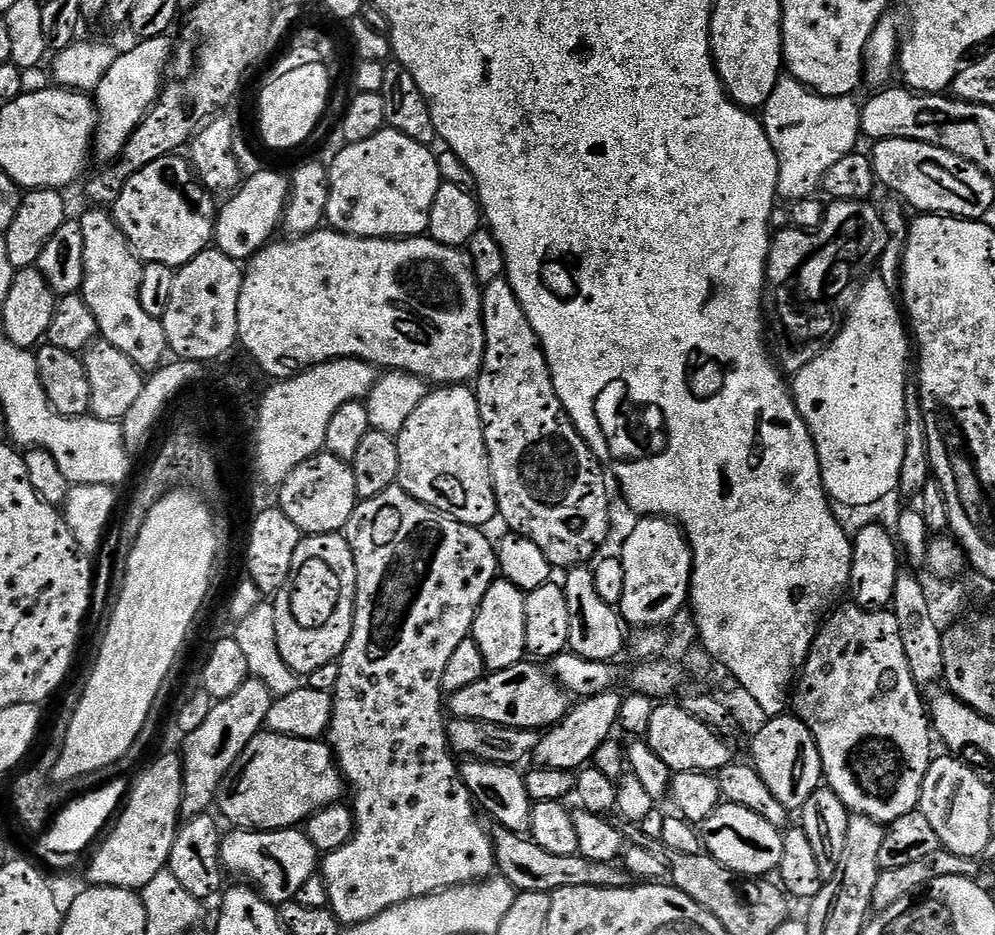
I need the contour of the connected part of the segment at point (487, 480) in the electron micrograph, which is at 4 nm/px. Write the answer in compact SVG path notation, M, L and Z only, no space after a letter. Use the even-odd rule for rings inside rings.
M436 386L410 414L396 437L400 463L399 487L418 502L453 516L458 522L485 526L498 516L492 467L484 441L484 423L471 387Z

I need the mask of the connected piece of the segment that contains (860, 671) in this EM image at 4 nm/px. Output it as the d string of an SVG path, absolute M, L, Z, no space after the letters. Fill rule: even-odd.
M855 606L839 608L837 607L821 624L820 633L814 638L814 642L810 646L810 654L806 658L804 667L798 673L790 704L795 715L799 716L800 721L811 730L812 737L816 740L820 751L820 761L824 767L823 779L826 781L827 787L832 788L834 794L838 794L838 798L842 798L849 813L874 818L879 824L887 826L893 824L898 818L902 818L902 814L910 814L920 807L924 779L928 773L928 767L934 759L934 751L932 752L934 729L930 723L930 712L926 707L926 700L920 697L923 696L922 690L916 685L910 674L910 666L906 662L906 650L902 650L902 634L898 630L896 616L890 610L873 610Z

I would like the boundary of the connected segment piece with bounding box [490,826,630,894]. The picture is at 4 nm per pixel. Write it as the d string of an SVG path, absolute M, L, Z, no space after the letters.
M493 827L490 835L492 845L496 848L496 868L499 875L509 880L517 892L546 892L551 894L557 888L568 885L594 884L610 888L629 885L629 873L615 863L592 862L590 858L579 854L575 856L550 854L550 850L542 850L542 846L538 846L538 842L533 840L531 835L515 832L509 828Z

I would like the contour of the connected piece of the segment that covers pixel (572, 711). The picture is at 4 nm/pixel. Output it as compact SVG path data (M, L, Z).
M613 690L573 703L560 721L541 735L534 753L535 763L542 768L563 772L579 770L595 757L598 746L617 731L620 722L621 693Z

